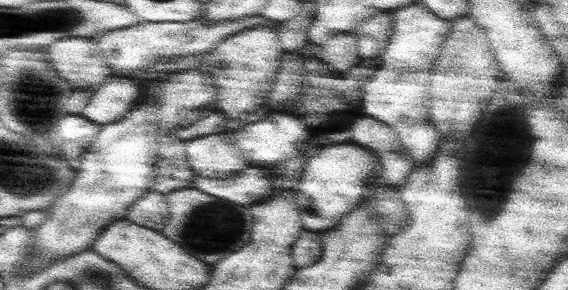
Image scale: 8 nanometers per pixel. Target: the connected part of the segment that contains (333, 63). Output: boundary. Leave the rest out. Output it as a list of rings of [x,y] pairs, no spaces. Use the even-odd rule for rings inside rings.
[[[355,32],[337,33],[323,44],[323,60],[331,70],[345,72],[360,62]]]

